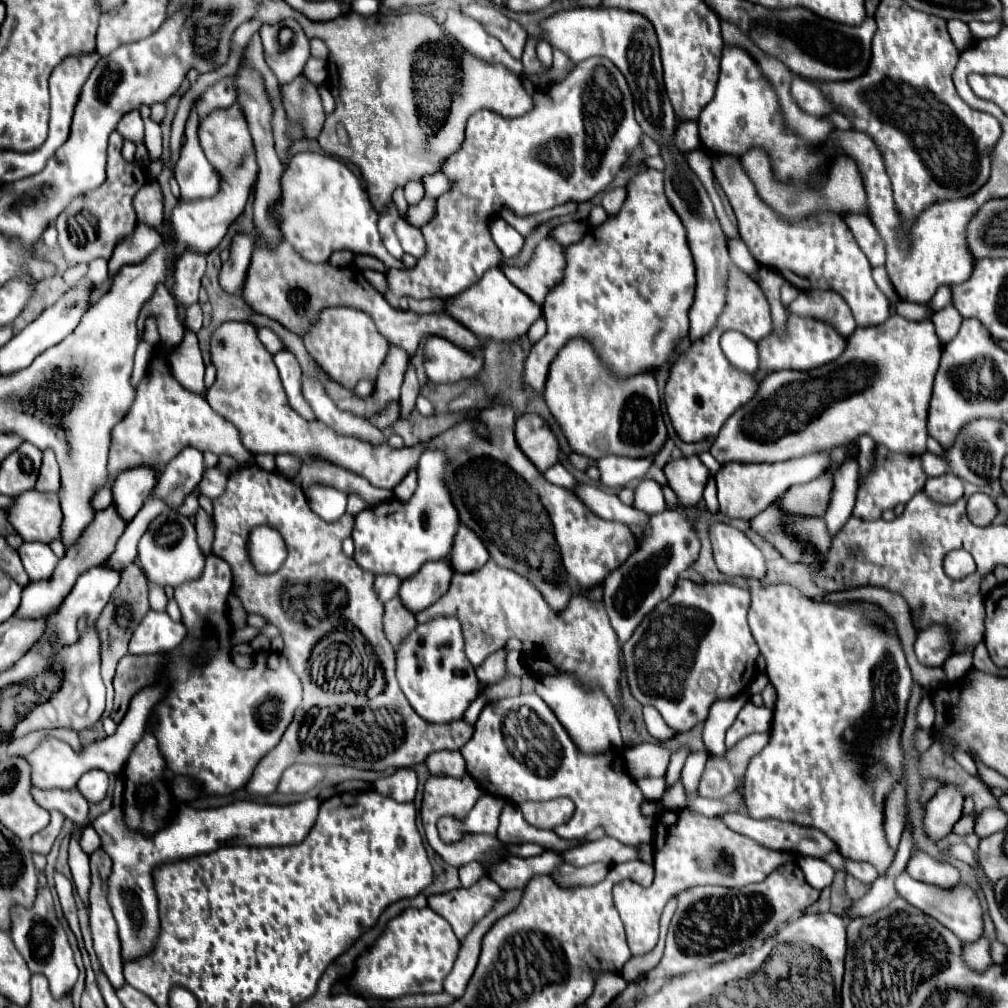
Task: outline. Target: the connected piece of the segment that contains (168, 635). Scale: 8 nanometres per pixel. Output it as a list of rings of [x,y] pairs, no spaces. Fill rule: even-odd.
[[[149,611],[145,615],[145,619],[141,621],[141,625],[137,627],[137,631],[133,633],[131,641],[129,641],[129,653],[133,655],[149,655],[149,653],[163,653],[169,649],[175,649],[185,637],[185,627],[181,623],[175,623],[167,613],[157,613],[157,611]]]

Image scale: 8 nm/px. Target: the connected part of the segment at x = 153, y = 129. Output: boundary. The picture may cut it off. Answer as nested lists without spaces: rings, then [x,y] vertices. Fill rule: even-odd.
[[[149,107],[142,108],[139,111],[145,119],[145,145],[147,145],[151,159],[159,159],[161,157],[161,129],[157,123],[149,119]]]

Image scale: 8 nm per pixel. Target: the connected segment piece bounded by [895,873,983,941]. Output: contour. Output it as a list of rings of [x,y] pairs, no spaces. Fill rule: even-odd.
[[[903,873],[901,877],[895,879],[895,887],[899,891],[899,895],[903,899],[907,899],[913,907],[925,911],[927,915],[931,915],[933,919],[941,921],[941,925],[945,925],[947,929],[951,929],[961,941],[975,941],[983,935],[983,913],[981,913],[981,905],[979,899],[975,897],[975,893],[969,887],[955,887],[953,891],[945,891],[921,881],[911,879],[907,873]]]

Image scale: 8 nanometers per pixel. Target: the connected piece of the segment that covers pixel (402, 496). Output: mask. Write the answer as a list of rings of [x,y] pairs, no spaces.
[[[409,471],[409,475],[393,489],[393,493],[395,493],[395,497],[399,501],[409,501],[413,497],[415,489],[417,489],[417,473],[415,471]]]

